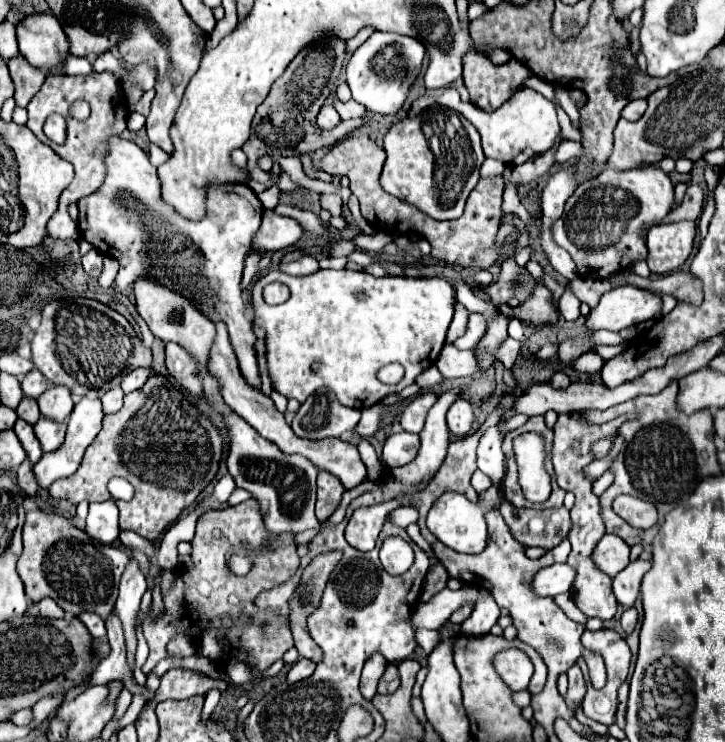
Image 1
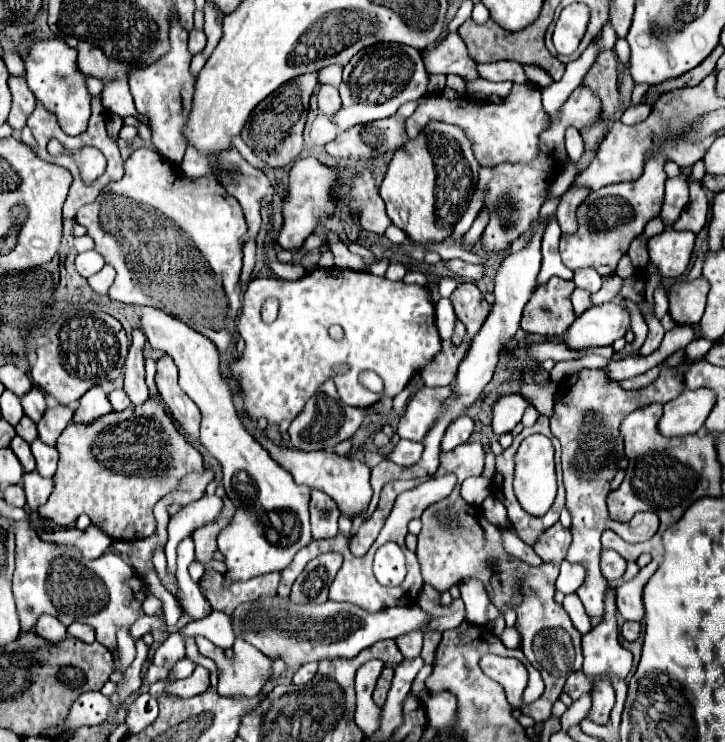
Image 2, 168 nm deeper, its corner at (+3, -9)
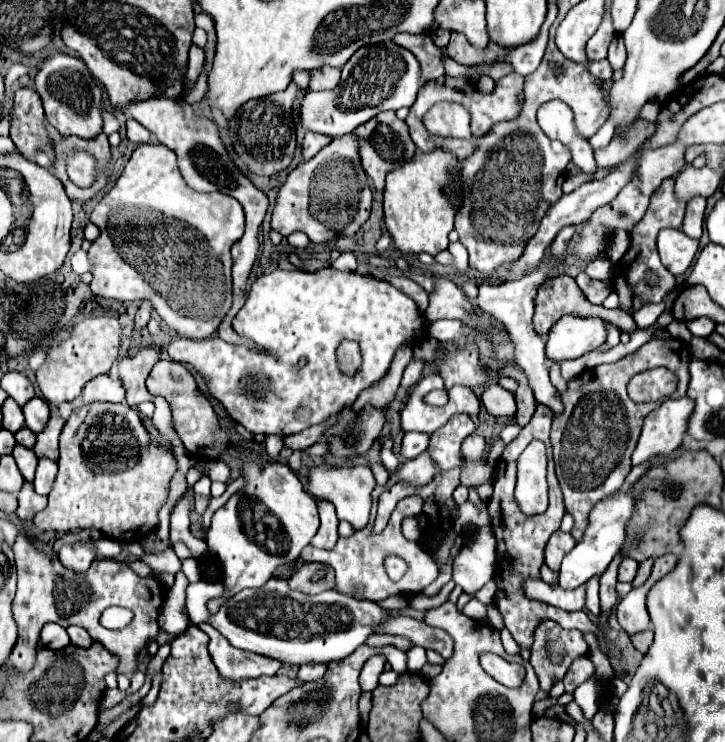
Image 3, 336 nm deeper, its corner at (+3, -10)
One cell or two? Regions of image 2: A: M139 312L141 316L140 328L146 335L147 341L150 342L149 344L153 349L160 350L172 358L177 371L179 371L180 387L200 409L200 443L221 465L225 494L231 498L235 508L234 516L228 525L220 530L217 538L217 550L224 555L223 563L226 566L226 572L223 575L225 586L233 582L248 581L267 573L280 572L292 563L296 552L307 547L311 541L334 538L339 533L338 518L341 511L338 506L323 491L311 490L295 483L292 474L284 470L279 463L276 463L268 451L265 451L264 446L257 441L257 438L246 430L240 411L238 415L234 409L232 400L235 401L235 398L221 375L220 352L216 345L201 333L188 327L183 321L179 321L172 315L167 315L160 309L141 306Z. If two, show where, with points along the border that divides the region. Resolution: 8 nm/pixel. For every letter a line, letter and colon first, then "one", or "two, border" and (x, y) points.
A: two, border (311, 490), (308, 512), (310, 515), (310, 532), (313, 539)

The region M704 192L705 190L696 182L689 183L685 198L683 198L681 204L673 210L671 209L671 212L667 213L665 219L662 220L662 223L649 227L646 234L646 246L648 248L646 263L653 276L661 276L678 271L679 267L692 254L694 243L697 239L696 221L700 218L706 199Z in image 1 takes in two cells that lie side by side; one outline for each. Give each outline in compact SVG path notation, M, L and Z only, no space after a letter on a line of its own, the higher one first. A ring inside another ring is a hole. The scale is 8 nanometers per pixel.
M696 182L689 183L681 204L675 209L671 209L671 212L667 213L665 219L662 220L662 223L675 223L682 220L697 221L704 209L706 199L704 192L705 190Z
M696 221L652 225L646 234L646 263L653 276L678 271L692 254L697 239Z

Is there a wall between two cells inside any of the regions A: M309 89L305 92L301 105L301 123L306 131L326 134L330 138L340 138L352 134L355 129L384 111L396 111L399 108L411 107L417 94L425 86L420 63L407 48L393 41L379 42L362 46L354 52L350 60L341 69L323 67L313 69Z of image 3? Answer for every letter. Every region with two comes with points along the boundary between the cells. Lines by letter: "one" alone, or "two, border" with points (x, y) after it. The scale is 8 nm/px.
A: two, border (341, 69), (337, 83), (330, 90), (314, 91), (309, 89)

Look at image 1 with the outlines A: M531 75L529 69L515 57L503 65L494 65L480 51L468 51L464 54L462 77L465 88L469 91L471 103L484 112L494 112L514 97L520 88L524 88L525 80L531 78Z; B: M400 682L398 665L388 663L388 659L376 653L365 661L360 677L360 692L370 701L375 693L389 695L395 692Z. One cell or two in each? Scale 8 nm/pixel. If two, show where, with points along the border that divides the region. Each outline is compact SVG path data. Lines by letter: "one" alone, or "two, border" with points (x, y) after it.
A: one
B: two, border (388, 663), (379, 678), (376, 688), (377, 692)

